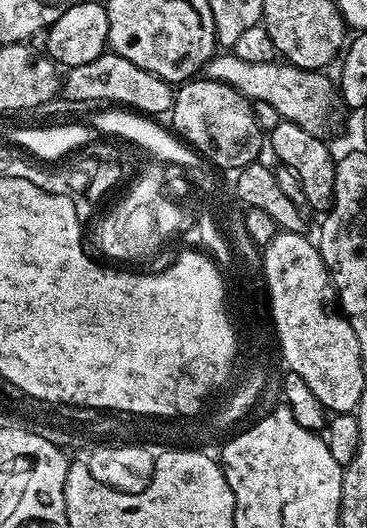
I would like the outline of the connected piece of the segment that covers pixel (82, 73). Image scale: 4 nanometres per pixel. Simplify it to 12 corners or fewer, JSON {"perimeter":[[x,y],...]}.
{"perimeter":[[119,53],[66,69],[61,96],[169,114],[156,75]]}

